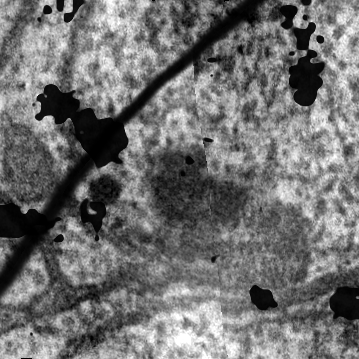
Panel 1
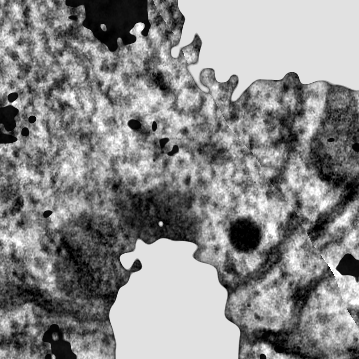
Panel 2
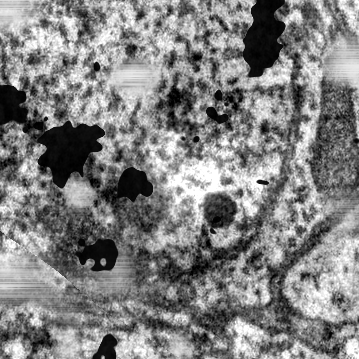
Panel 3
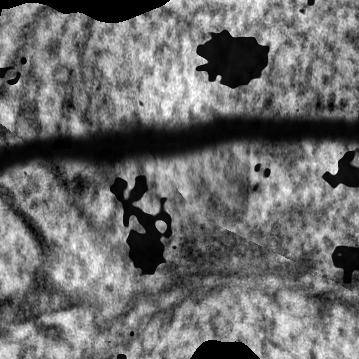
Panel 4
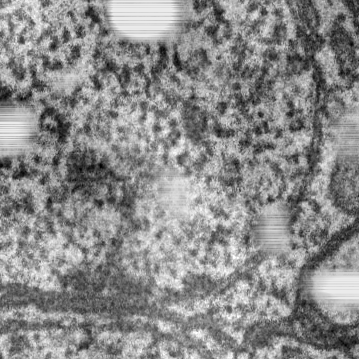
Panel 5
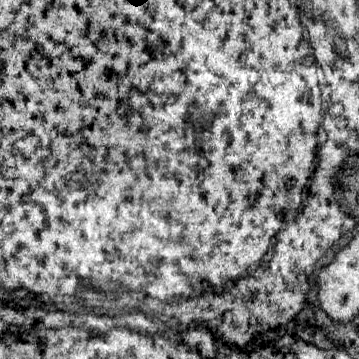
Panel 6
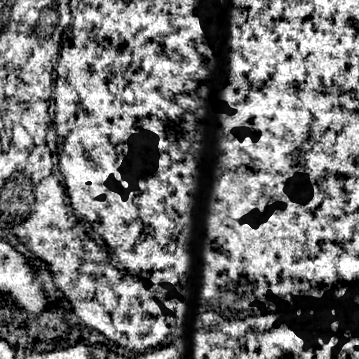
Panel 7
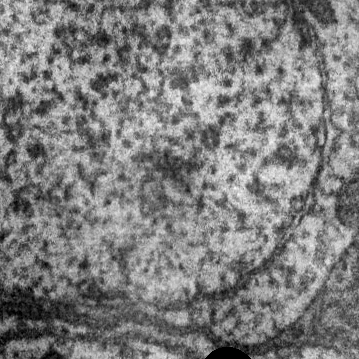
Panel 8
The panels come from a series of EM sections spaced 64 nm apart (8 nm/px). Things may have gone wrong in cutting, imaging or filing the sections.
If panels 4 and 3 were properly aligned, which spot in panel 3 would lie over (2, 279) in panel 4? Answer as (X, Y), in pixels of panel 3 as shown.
(323, 303)

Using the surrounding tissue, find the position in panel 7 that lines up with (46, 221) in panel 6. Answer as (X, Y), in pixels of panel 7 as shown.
(289, 217)

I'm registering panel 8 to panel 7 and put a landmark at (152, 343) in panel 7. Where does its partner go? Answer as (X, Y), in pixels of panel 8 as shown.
(230, 339)

